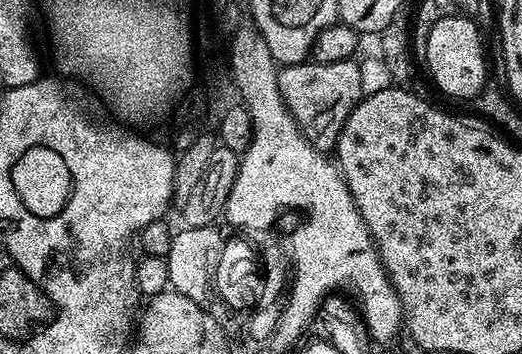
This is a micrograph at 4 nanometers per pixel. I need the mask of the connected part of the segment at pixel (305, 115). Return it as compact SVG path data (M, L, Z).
M308 60L284 66L279 71L279 90L283 93L283 103L289 108L309 144L313 144L317 150L334 151L341 136L341 128L345 128L345 120L359 99L364 97L363 74L357 63L348 60L325 64Z

